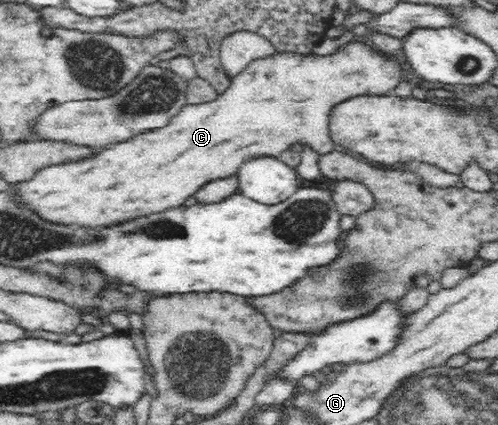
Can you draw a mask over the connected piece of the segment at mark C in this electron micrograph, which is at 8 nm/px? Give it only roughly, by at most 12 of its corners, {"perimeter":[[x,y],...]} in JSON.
{"perimeter":[[366,42],[252,61],[162,129],[16,185],[56,223],[194,199],[250,157],[336,152],[332,107],[391,94]]}

